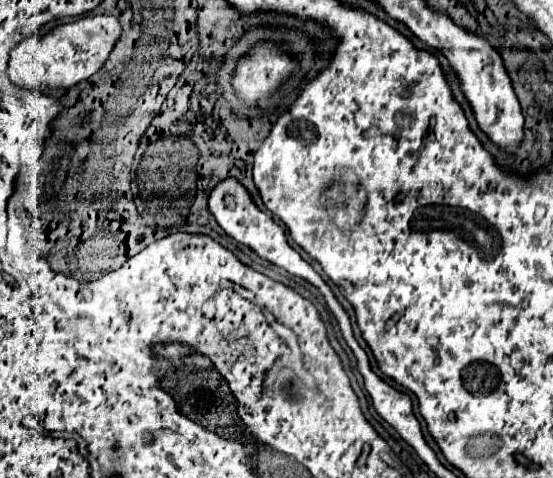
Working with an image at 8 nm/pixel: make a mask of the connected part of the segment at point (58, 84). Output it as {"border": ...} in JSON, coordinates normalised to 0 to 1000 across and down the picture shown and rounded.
{"border":[[[159,31],[98,56],[83,73],[51,73],[18,107],[11,157],[43,186],[123,186],[177,149],[217,77],[217,48],[203,31]]]}

